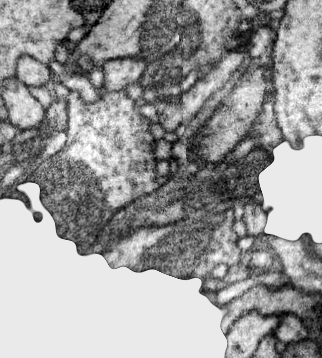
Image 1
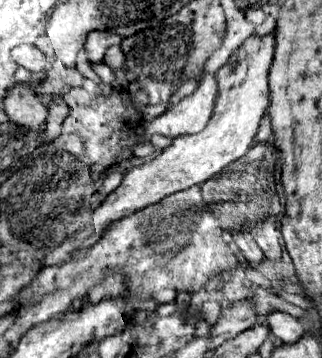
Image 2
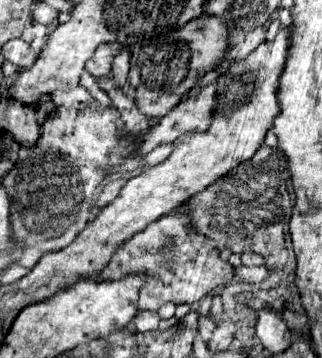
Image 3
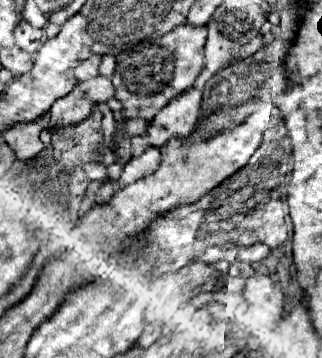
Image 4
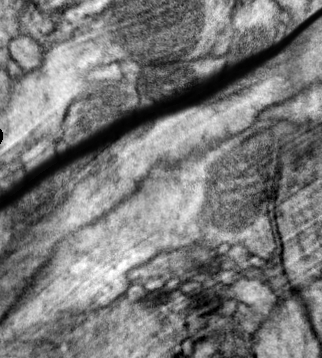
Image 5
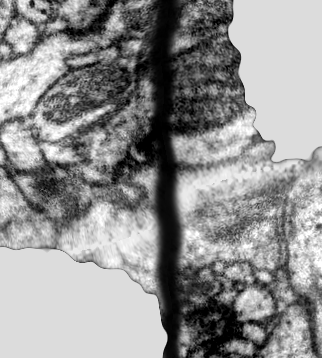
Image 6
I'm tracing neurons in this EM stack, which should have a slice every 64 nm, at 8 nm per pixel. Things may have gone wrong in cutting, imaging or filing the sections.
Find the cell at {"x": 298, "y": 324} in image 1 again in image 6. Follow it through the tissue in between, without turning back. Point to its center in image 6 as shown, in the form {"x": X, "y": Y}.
{"x": 255, "y": 304}

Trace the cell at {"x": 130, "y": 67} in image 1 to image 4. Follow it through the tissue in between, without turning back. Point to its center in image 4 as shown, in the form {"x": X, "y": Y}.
{"x": 89, "y": 69}

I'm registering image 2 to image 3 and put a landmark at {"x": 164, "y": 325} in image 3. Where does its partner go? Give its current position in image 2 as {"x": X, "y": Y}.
{"x": 163, "y": 307}

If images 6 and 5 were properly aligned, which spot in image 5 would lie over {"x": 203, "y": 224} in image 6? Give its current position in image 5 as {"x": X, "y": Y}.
{"x": 213, "y": 210}

